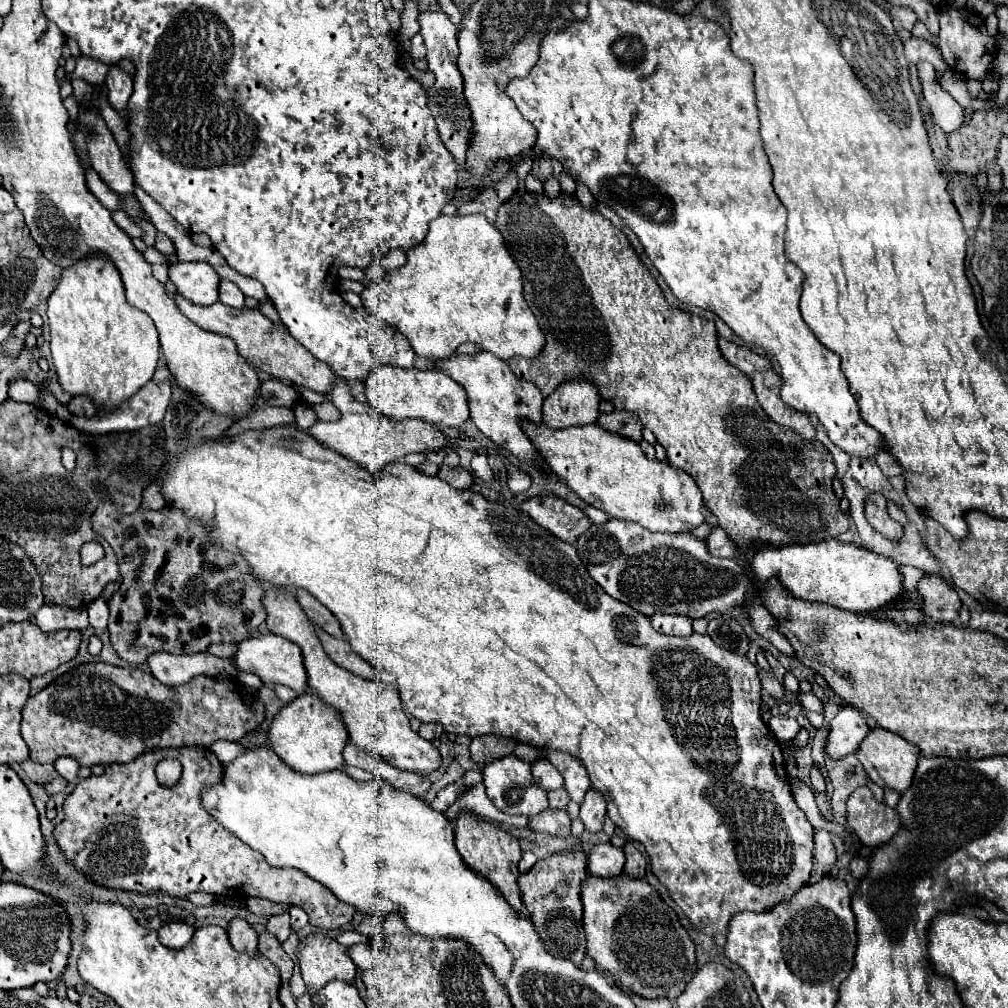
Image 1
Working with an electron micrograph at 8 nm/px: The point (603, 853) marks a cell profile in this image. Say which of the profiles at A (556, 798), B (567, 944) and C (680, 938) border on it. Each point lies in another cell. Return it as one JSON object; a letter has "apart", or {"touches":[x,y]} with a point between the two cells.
{"A":"apart","B":{"touches":[586,867]},"C":{"touches":[605,877]}}

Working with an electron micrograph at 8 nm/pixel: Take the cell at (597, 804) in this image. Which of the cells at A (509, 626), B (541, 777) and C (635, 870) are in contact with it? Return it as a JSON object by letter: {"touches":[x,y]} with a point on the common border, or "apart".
{"A":{"touches":[603,798]},"B":"apart","C":"apart"}

